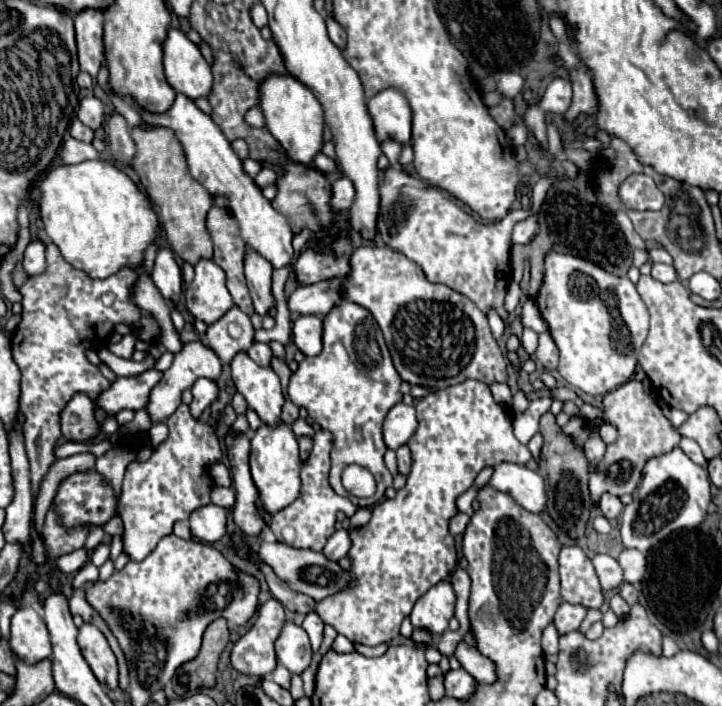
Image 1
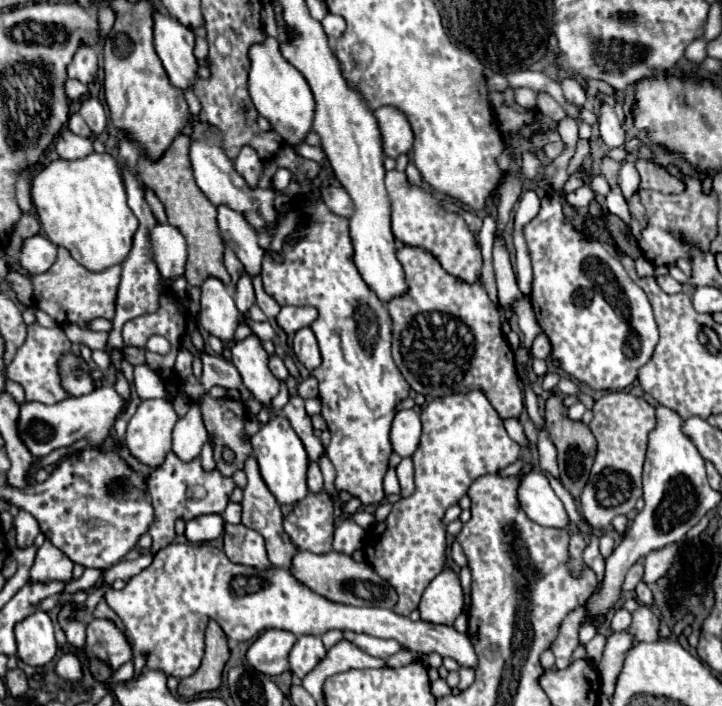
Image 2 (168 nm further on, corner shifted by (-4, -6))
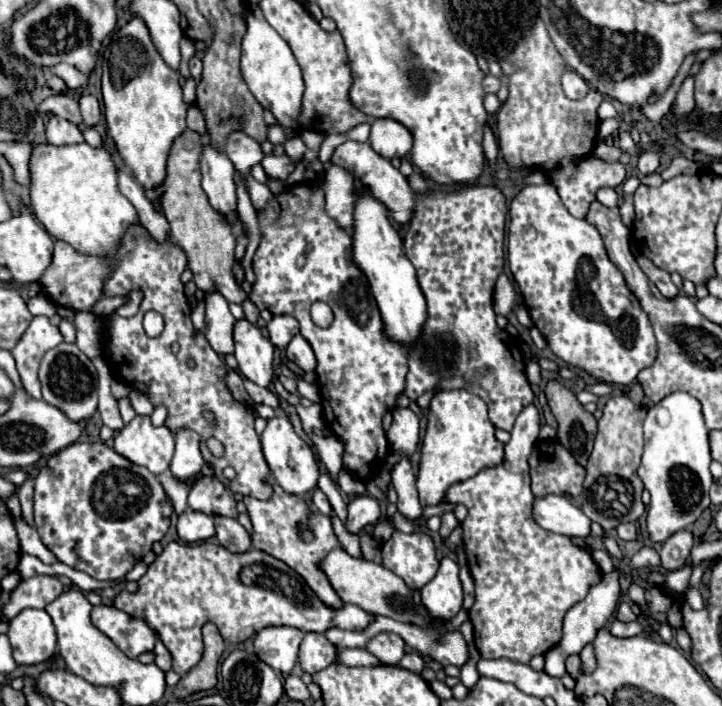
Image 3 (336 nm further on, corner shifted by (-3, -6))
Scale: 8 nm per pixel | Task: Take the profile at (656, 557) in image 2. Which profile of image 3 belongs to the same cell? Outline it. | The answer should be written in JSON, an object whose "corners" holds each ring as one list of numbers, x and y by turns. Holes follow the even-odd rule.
{"corners":[[689,530,675,532,669,540,663,542,663,546,659,550,661,566,665,570,679,570,679,568,683,568,687,558,689,558,691,546,693,546,693,534]]}

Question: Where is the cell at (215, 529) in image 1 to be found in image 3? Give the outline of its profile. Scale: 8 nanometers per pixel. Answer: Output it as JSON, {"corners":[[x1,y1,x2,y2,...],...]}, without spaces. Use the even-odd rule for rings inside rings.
{"corners":[[187,510,185,514,179,516,177,522,177,532,183,542,199,542,215,536,215,522,211,516,195,510]]}

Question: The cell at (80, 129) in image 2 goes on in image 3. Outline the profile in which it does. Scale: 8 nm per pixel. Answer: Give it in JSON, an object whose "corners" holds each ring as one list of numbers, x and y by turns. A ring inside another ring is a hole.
{"corners":[[57,94,57,96,51,96,47,98,43,104,41,104,41,110,43,112,51,112,51,114,57,114,77,126,83,124,81,120,81,114,79,114,79,104,75,98,71,96,65,96,65,94]]}

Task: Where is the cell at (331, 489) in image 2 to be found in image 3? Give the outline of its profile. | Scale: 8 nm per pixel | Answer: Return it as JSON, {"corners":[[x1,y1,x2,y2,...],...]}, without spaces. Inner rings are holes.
{"corners":[[331,512,331,522,333,522,333,530,335,530,335,536,339,538,341,546,355,558,361,558,361,550,359,550,359,540,355,534,349,534,343,526,343,522,335,516,335,512]]}

